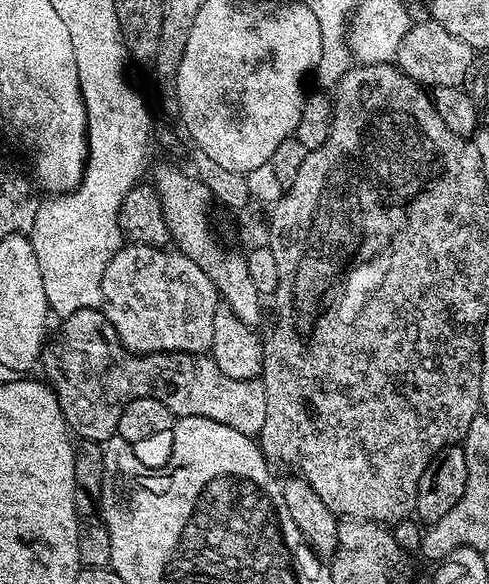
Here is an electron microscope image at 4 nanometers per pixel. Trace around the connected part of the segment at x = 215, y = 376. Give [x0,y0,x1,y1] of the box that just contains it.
[40,308,267,443]

